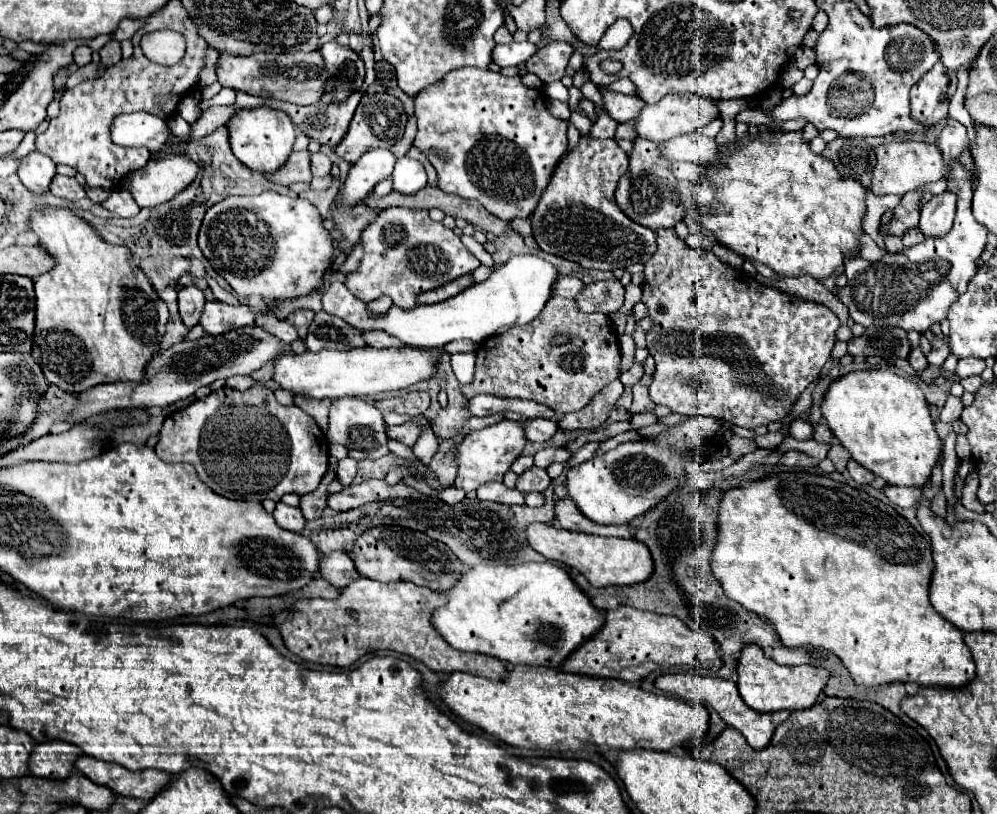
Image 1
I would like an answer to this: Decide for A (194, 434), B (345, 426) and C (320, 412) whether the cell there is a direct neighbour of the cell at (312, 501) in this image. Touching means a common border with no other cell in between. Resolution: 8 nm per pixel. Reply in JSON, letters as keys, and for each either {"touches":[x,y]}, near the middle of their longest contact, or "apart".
{"A":{"touches":[317,487]},"B":"apart","C":"apart"}

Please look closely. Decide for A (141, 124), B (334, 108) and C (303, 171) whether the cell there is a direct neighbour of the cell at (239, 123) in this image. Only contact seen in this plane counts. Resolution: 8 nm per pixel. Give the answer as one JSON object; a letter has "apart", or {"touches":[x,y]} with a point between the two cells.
{"A":"apart","B":{"touches":[284,111]},"C":{"touches":[281,165]}}

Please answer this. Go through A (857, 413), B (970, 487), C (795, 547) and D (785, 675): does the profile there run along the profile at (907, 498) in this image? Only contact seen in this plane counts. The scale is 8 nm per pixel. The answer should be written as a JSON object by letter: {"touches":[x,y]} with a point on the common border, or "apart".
{"A":{"touches":[905,486]},"B":"apart","C":{"touches":[892,504]},"D":"apart"}

